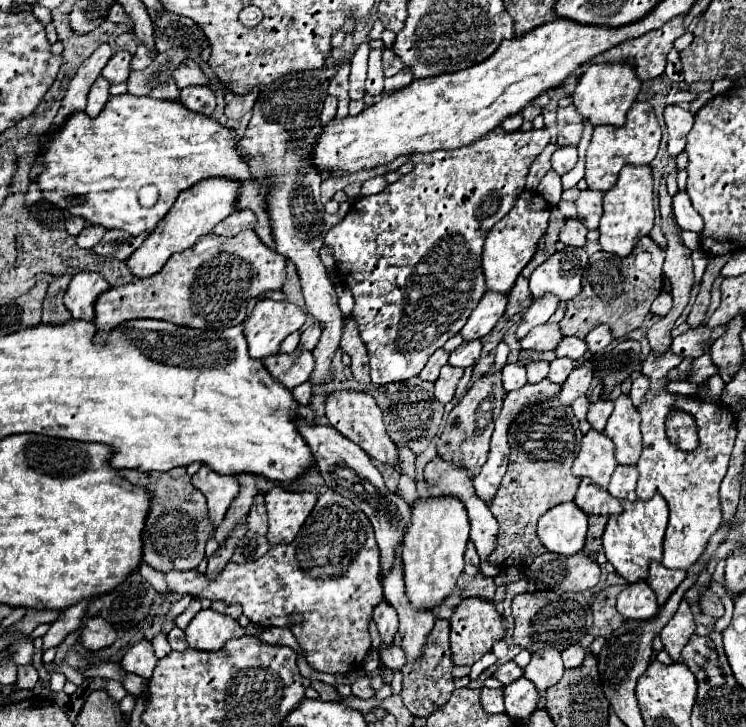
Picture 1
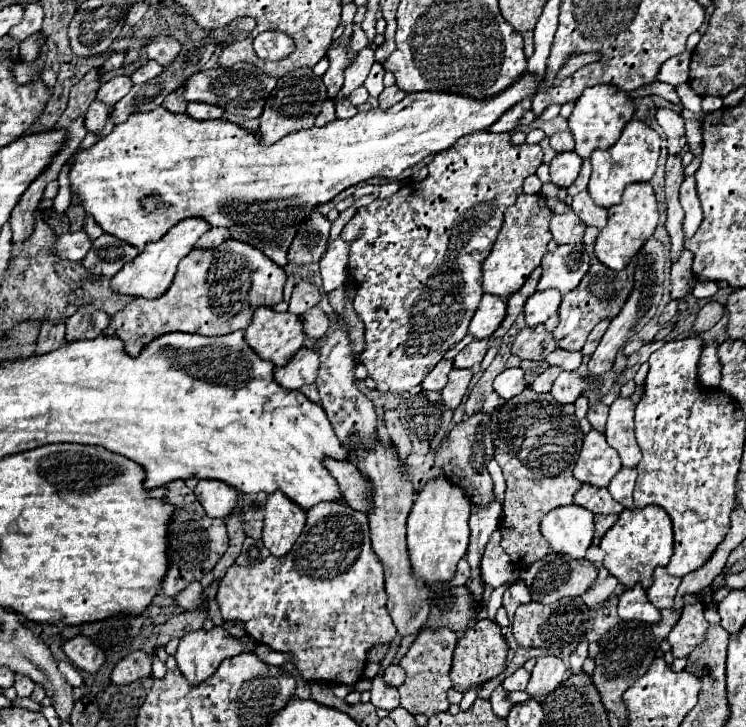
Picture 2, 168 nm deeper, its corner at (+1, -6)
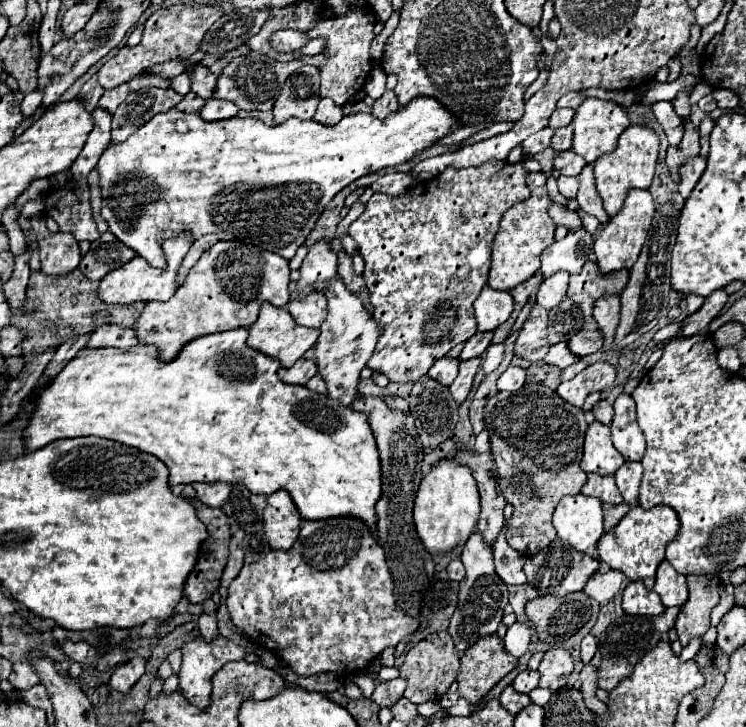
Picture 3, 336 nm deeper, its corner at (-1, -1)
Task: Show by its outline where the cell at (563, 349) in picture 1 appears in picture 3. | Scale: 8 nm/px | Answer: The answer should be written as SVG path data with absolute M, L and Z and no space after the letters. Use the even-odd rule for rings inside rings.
M562 341L562 343L558 343L558 345L550 345L550 351L548 351L548 355L544 357L544 361L550 363L550 365L556 365L556 367L560 367L560 369L564 369L564 367L576 363L578 357L576 357L574 353L570 353L568 345Z

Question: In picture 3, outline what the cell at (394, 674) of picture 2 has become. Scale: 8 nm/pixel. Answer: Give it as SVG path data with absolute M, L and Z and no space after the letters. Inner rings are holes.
M402 677L382 681L382 683L376 685L376 689L372 693L372 701L380 707L390 707L392 703L396 703L398 697L402 697L404 689L406 689L406 681Z

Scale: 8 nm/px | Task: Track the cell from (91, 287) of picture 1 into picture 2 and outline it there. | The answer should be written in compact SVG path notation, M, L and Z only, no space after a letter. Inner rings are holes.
M94 306L80 308L76 316L70 316L66 322L66 342L74 340L92 340L102 334L102 330L108 326L110 318L104 316L104 312L96 312Z

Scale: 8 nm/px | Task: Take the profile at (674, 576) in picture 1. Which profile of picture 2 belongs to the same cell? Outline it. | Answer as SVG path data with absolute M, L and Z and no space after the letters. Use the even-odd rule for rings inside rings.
M656 568L656 570L654 570L654 584L648 588L648 600L650 600L658 610L672 608L678 586L680 586L680 578L670 576L670 574L666 572L666 568Z

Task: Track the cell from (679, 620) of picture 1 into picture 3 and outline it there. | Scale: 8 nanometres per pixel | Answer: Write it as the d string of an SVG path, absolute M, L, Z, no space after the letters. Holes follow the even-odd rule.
M688 575L688 601L674 625L682 647L686 647L690 639L702 637L708 631L710 611L720 599L716 581L716 575Z

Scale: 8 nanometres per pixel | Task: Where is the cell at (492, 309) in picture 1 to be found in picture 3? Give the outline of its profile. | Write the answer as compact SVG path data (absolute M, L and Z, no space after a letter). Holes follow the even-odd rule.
M486 285L480 297L474 301L474 313L478 331L494 331L512 313L512 295L508 291L496 291Z

